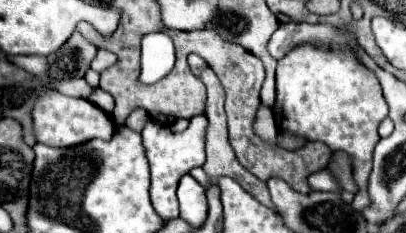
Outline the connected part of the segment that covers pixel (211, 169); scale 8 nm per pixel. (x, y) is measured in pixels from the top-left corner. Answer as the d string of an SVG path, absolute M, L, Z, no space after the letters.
M190 55L188 57L188 65L192 69L192 73L206 85L206 91L208 91L208 99L206 99L206 107L204 107L204 117L208 119L208 127L206 127L206 163L202 165L202 169L206 171L208 177L212 179L218 179L218 177L230 177L234 179L236 183L240 183L254 199L258 199L262 205L270 207L270 195L268 195L268 189L266 189L266 183L260 181L258 177L254 177L248 169L244 169L240 165L240 161L236 159L234 155L234 149L228 141L228 133L226 133L226 115L224 115L224 89L218 81L218 77L214 75L214 71L206 65L206 61L198 55Z

